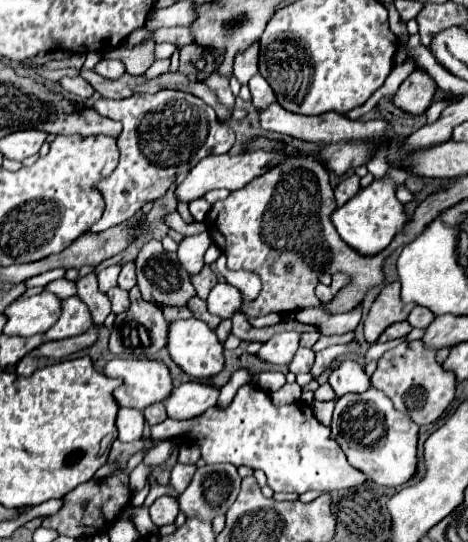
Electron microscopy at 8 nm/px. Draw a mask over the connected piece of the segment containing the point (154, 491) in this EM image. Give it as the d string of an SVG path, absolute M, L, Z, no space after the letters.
M151 476L149 478L149 496L145 499L142 507L150 507L157 498L161 498L161 496L171 496L171 498L177 498L179 494L175 494L175 490L171 490L171 486L169 484L159 484L157 480L155 480L155 476Z

